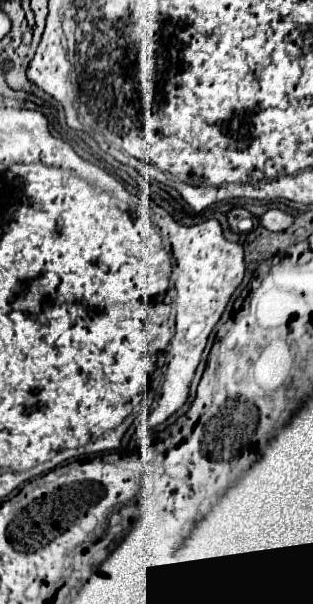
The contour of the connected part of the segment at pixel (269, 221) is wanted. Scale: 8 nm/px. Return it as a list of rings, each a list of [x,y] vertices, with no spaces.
[[[271,208],[261,216],[261,226],[265,226],[271,232],[283,232],[293,224],[293,220],[295,218],[289,212],[279,210],[279,208]]]

